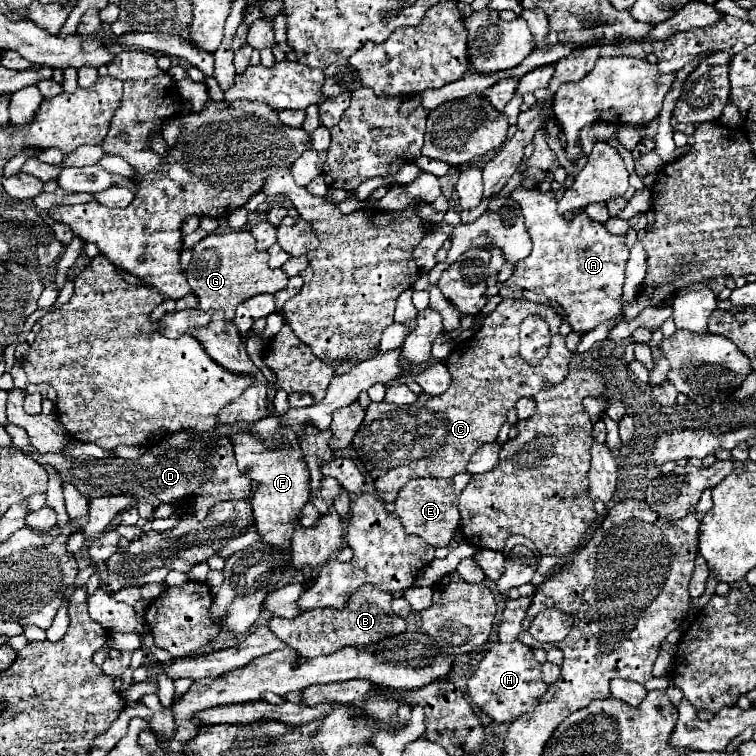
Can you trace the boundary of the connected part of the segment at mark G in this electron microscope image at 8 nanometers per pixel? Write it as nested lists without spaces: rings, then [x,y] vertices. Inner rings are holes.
[[[246,229],[204,237],[192,249],[192,263],[186,271],[186,279],[198,297],[198,307],[202,311],[222,309],[226,321],[234,319],[234,311],[242,301],[260,293],[276,293],[288,285],[288,275],[282,269],[270,269],[268,253],[256,249],[252,233]]]

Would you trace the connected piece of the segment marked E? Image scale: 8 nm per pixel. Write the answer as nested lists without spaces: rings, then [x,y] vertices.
[[[458,473],[452,479],[436,479],[436,477],[418,477],[406,483],[398,491],[396,515],[400,517],[404,529],[412,535],[422,537],[432,547],[448,547],[448,543],[454,537],[454,531],[460,523],[460,511],[458,511],[458,497],[462,489],[470,481],[470,473]]]

